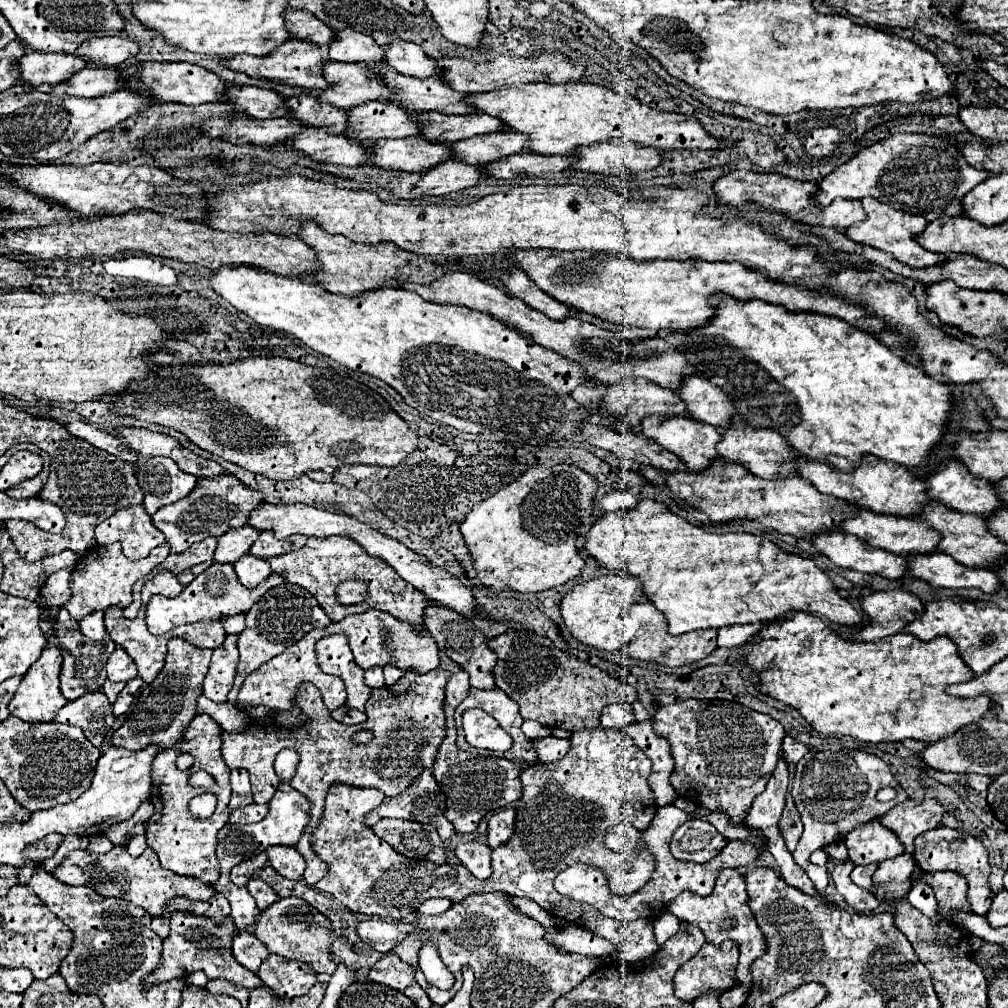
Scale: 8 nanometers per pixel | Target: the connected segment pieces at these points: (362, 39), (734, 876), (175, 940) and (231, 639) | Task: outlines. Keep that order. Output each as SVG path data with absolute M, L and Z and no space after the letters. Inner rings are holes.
M341 29L335 33L335 41L329 43L329 57L343 63L363 63L367 67L385 65L383 47L379 47L369 35Z
M725 869L719 873L717 877L717 883L715 883L715 889L711 895L707 897L701 897L701 895L695 895L695 893L681 893L677 895L671 905L669 905L669 911L679 917L681 921L687 921L687 923L693 923L697 925L705 937L707 937L707 943L721 943L725 939L731 939L739 945L739 965L737 965L737 979L741 985L747 985L751 987L751 971L749 971L749 965L759 957L763 955L763 951L767 949L767 943L765 943L765 937L759 929L759 925L755 923L755 917L747 905L747 891L745 891L745 879L743 875L737 871L737 869Z
M173 913L171 915L171 935L163 941L163 955L161 955L161 965L155 973L151 973L145 979L145 985L155 985L155 983L163 983L175 977L187 977L193 971L203 971L209 979L217 979L217 977L225 977L227 981L247 987L249 991L259 987L261 981L255 973L247 971L245 967L237 965L237 961L233 961L233 953L231 953L231 939L235 935L235 923L231 917L227 917L223 921L223 925L215 925L211 919L201 917L201 915L191 915L191 913Z
M227 635L223 645L213 649L211 667L203 683L203 695L215 703L225 703L227 693L233 687L235 669L239 663L239 651L235 643L237 643L237 635Z

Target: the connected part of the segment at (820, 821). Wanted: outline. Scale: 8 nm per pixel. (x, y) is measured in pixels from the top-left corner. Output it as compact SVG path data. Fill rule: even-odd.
M829 743L811 747L809 753L797 763L791 795L801 815L801 821L805 825L803 835L793 851L793 859L809 875L817 891L827 889L829 873L825 867L813 865L809 861L809 855L815 849L823 849L835 841L843 841L847 833L851 833L857 825L863 825L867 821L881 817L891 807L907 799L907 793L899 787L889 765L883 759L879 759L877 755L865 753L865 751L857 751L857 749L855 751L843 749L843 747L835 749L835 745L829 745ZM887 785L897 789L897 797L895 801L879 803L875 795L881 787L887 787Z

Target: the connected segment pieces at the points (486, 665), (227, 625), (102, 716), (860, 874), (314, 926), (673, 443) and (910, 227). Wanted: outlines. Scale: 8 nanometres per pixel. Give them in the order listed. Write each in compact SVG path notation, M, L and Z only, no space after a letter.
M431 603L425 609L425 625L427 625L429 633L435 637L437 647L451 661L455 661L463 671L469 673L471 687L477 687L477 689L493 689L495 687L493 675L491 675L491 669L495 665L495 653L487 647L485 635L473 625L471 619L467 619L465 615L459 615L459 613L451 611L451 609L447 609L447 607Z
M241 613L241 615L233 615L233 617L225 617L225 619L221 619L221 623L223 623L225 633L237 633L239 635L245 629L245 615Z
M87 693L75 701L69 701L59 715L55 717L57 723L69 723L81 727L85 737L101 751L107 733L115 721L111 703L107 701L105 693Z
M859 865L859 867L855 867L855 869L851 871L853 883L859 885L859 887L863 887L863 889L871 889L871 887L873 887L871 877L873 877L875 869L877 869L877 865Z
M287 897L275 901L269 909L261 911L261 917L255 923L257 939L275 955L281 955L291 961L305 961L311 965L315 973L333 973L337 969L337 963L331 959L329 947L329 921L325 915L321 915L315 907L305 903L297 897Z
M647 417L643 421L643 435L659 443L663 449L675 453L693 473L701 473L701 469L709 469L711 463L719 457L715 445L717 441L721 441L721 429L717 431L717 427L695 421L691 417Z
M865 197L861 203L863 203L863 209L865 209L867 217L865 217L863 221L859 221L857 225L847 227L847 237L849 237L851 241L863 243L863 245L871 245L871 247L881 249L881 251L887 251L887 253L891 253L897 261L901 261L901 263L905 263L905 265L911 265L911 267L917 267L917 269L923 269L923 267L939 265L939 263L941 263L943 255L925 251L925 249L915 241L915 235L925 229L925 223L927 223L925 217L891 209L889 205L885 205L885 203L877 201L877 199L873 199L873 197Z

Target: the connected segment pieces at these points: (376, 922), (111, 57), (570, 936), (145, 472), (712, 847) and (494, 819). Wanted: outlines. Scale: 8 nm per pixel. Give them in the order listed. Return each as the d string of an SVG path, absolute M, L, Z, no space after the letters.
M363 919L357 923L357 935L369 947L379 953L389 953L397 943L401 943L407 933L413 933L415 925L399 923L399 921L383 921L383 919Z
M101 37L93 41L81 43L81 49L75 51L77 57L85 57L87 67L89 65L107 65L117 67L127 59L133 59L137 55L139 47L129 37Z
M571 925L567 929L551 929L545 933L545 941L569 949L569 953L581 953L587 957L613 957L613 945L585 927Z
M147 457L137 469L135 477L145 495L145 509L149 515L161 507L175 503L193 491L197 479L183 473L173 459L167 457Z
M691 817L685 821L671 837L671 853L679 861L693 861L693 863L705 863L721 853L721 849L727 845L725 837L713 829L711 823L701 821L697 817Z
M511 807L497 811L489 817L489 829L487 829L487 843L491 849L503 845L511 835L515 827L515 811Z

